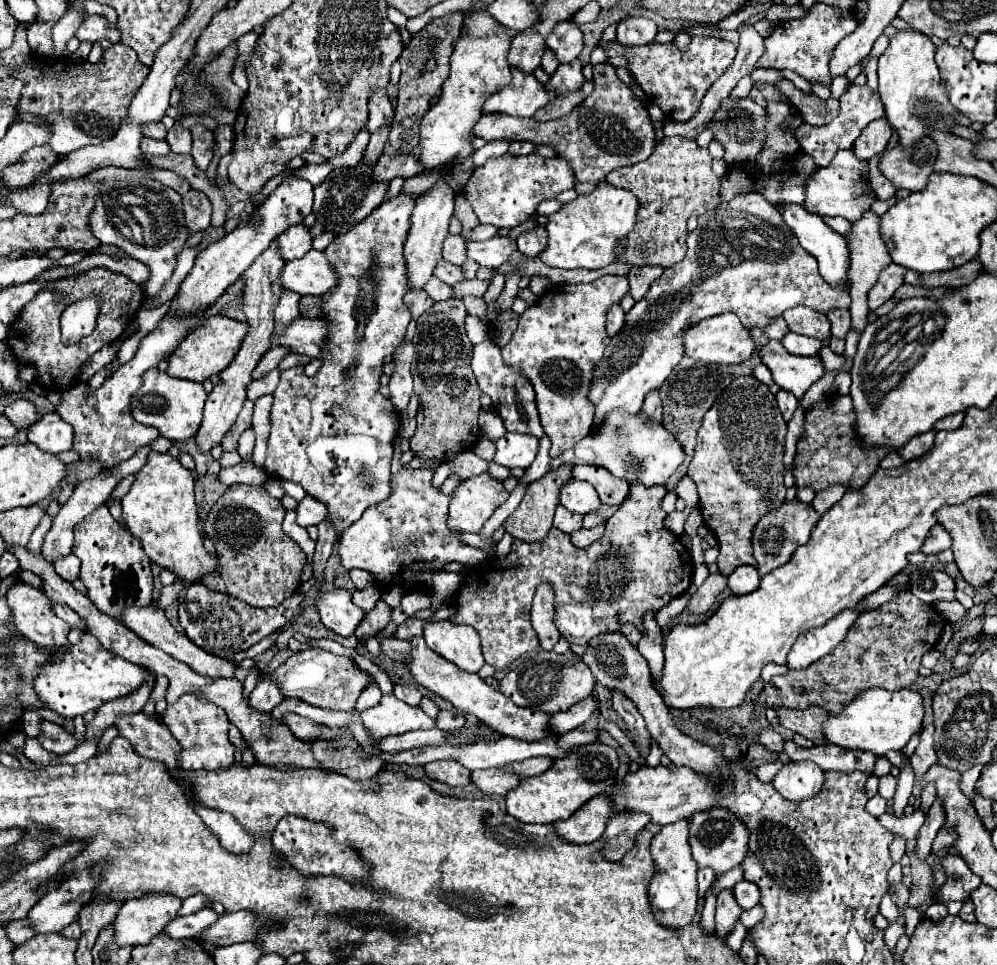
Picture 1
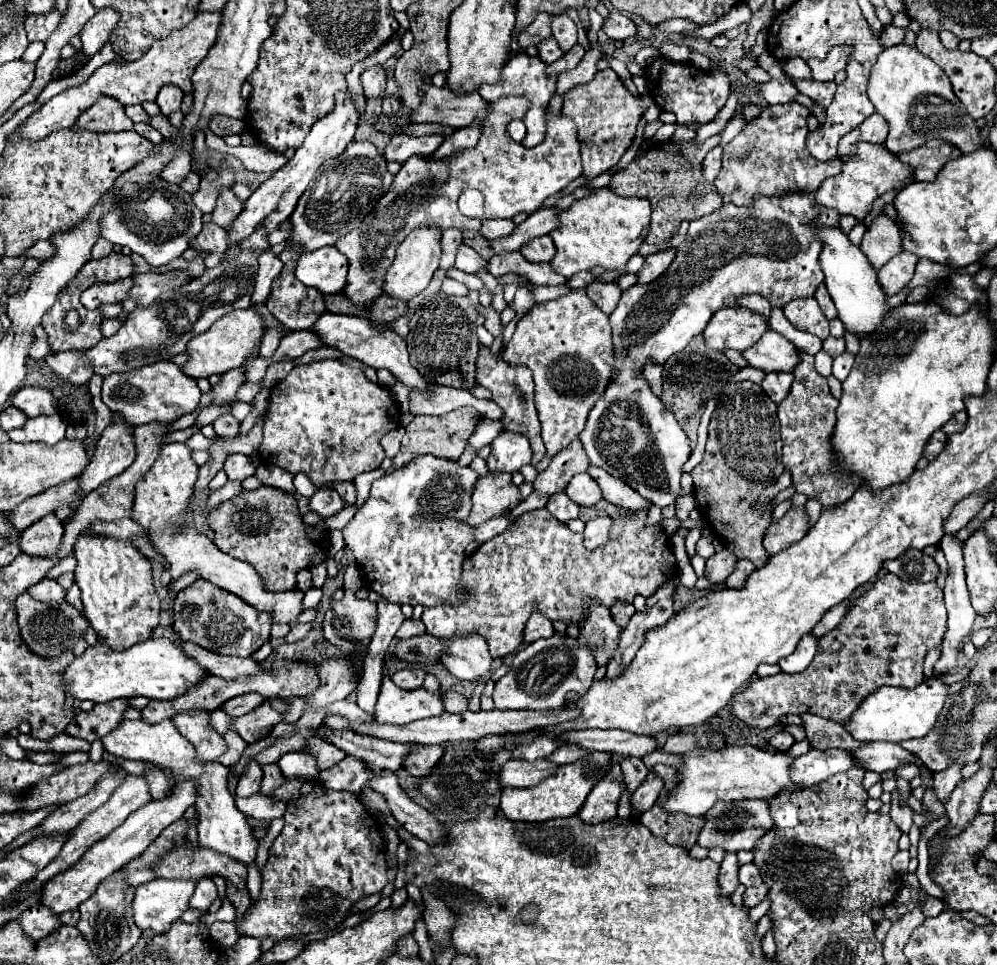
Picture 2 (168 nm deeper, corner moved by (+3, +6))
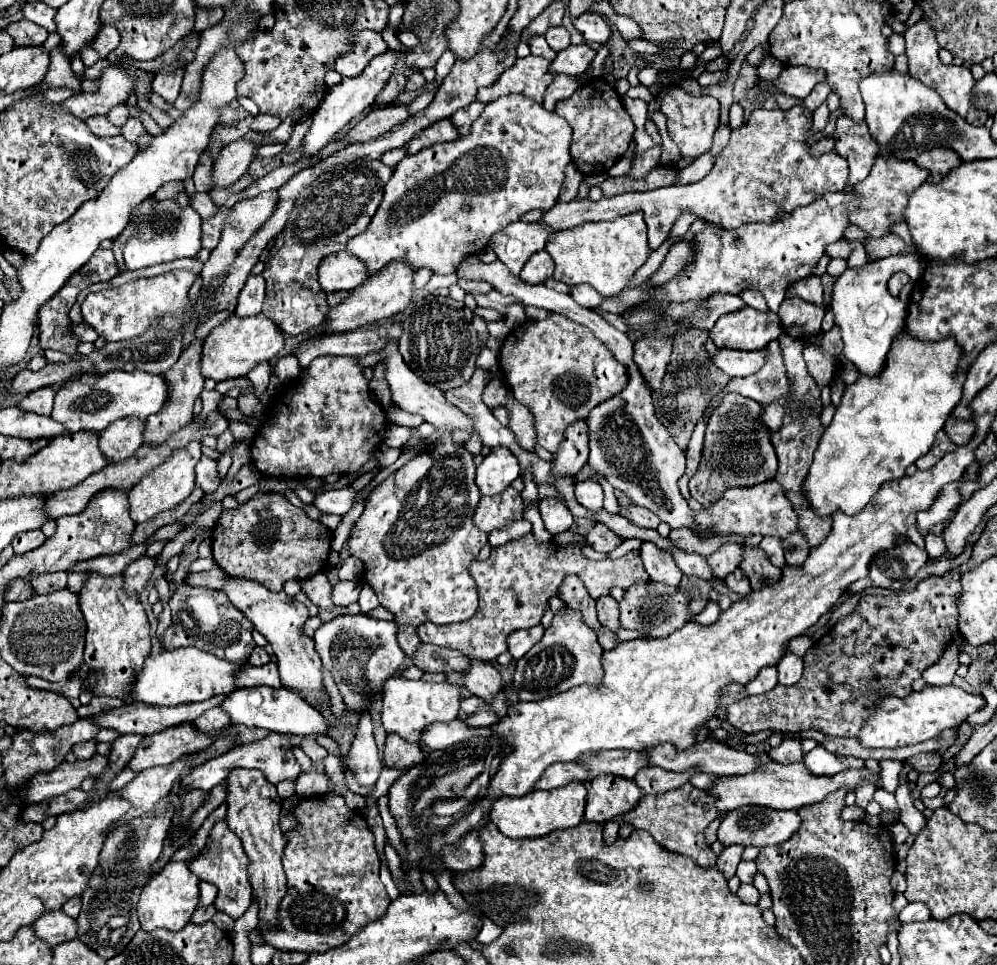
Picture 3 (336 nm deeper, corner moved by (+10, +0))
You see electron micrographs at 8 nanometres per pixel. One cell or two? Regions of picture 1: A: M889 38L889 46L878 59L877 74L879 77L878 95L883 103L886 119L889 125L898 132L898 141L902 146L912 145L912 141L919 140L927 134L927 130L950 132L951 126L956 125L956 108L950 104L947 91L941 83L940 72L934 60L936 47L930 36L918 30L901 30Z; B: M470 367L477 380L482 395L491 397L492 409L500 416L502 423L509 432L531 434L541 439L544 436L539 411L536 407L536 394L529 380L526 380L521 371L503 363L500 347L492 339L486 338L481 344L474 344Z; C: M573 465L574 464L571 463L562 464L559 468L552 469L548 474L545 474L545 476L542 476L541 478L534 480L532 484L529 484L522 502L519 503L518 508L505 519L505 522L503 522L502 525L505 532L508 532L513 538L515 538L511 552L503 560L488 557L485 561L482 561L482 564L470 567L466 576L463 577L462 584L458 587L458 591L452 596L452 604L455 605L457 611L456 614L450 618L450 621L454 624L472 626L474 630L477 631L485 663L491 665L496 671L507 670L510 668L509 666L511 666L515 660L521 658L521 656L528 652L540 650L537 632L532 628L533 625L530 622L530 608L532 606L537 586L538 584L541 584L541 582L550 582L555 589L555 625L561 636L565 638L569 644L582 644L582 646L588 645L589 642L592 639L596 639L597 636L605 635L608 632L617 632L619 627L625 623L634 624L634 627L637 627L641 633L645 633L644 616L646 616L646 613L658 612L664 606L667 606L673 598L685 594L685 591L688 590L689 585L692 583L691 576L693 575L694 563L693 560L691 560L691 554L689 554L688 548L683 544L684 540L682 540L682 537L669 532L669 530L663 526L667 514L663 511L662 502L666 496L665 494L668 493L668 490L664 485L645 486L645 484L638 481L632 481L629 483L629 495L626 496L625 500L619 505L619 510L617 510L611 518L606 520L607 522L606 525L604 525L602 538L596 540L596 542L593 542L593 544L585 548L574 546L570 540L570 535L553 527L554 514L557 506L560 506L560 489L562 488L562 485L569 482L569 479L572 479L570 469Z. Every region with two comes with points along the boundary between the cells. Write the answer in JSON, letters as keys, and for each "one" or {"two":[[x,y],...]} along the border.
{"A":"one","B":"one","C":{"two":[[552,526],[545,537],[539,541],[527,542],[518,538],[515,539]]}}

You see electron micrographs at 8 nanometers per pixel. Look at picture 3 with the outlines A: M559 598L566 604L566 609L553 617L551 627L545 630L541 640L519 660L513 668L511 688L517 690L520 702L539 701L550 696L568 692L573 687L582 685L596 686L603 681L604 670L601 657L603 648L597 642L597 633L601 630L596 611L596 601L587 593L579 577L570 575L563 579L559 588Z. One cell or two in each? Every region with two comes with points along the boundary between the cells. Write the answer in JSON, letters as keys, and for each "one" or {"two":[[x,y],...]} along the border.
{"A":{"two":[[566,608],[578,611],[581,614],[582,621],[596,633]]}}

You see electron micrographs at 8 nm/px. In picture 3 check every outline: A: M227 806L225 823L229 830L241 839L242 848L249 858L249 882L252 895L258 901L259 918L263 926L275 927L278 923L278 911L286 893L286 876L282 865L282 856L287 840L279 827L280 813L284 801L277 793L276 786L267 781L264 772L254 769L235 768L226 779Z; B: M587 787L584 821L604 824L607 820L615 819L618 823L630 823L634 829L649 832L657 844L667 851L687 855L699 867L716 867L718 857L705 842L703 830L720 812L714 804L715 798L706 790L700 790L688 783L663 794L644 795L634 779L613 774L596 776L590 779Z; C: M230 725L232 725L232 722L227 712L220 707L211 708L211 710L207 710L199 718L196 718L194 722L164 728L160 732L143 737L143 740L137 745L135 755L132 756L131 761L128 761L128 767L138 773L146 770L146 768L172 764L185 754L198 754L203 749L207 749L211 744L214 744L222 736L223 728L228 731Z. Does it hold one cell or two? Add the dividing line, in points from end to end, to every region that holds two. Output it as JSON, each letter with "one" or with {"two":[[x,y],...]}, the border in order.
{"A":"one","B":{"two":[[644,795],[634,807],[614,818]]},"C":{"two":[[194,722],[194,725],[201,731],[218,730],[221,733]]}}

